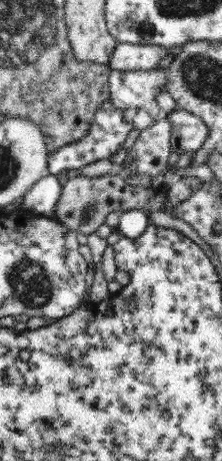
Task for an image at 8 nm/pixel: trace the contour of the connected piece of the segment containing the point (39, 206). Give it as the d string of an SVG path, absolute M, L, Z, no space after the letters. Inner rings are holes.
M48 175L41 178L35 185L25 194L22 209L32 210L35 214L48 219L54 218L55 208L61 197L62 185L54 175Z

